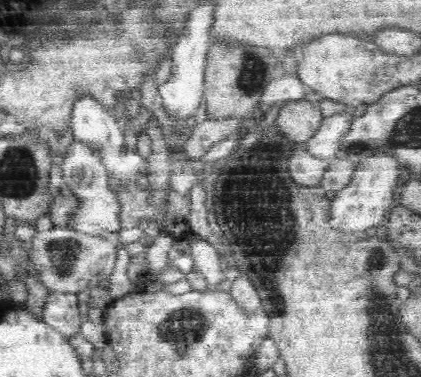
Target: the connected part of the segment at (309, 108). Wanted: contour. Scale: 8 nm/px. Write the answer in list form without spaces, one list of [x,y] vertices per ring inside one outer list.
[[[300,99],[283,103],[276,121],[290,141],[307,143],[316,135],[324,117],[317,103]]]

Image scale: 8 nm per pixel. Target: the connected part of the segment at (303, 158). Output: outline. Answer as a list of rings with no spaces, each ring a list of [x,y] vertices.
[[[301,151],[294,155],[289,162],[292,178],[301,185],[320,187],[325,172],[331,167],[334,158],[318,158],[313,154]]]

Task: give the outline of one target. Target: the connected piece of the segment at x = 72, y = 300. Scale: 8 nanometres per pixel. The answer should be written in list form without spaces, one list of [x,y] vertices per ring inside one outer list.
[[[51,293],[47,298],[42,319],[57,332],[74,337],[82,332],[84,318],[80,314],[76,293]]]

